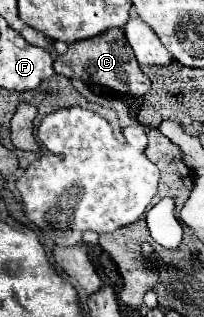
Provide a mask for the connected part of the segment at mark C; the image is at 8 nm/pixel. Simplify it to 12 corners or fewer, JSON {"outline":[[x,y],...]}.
{"outline":[[121,27],[75,41],[55,73],[145,95],[151,81]]}

